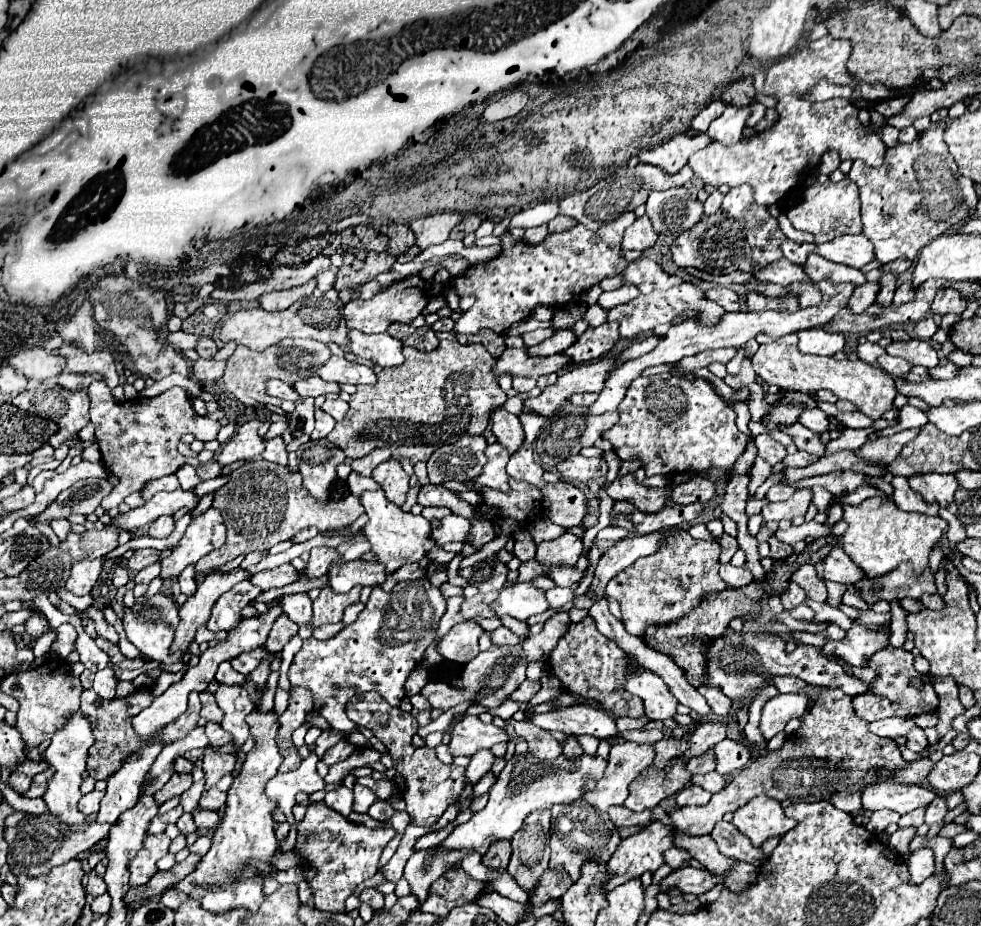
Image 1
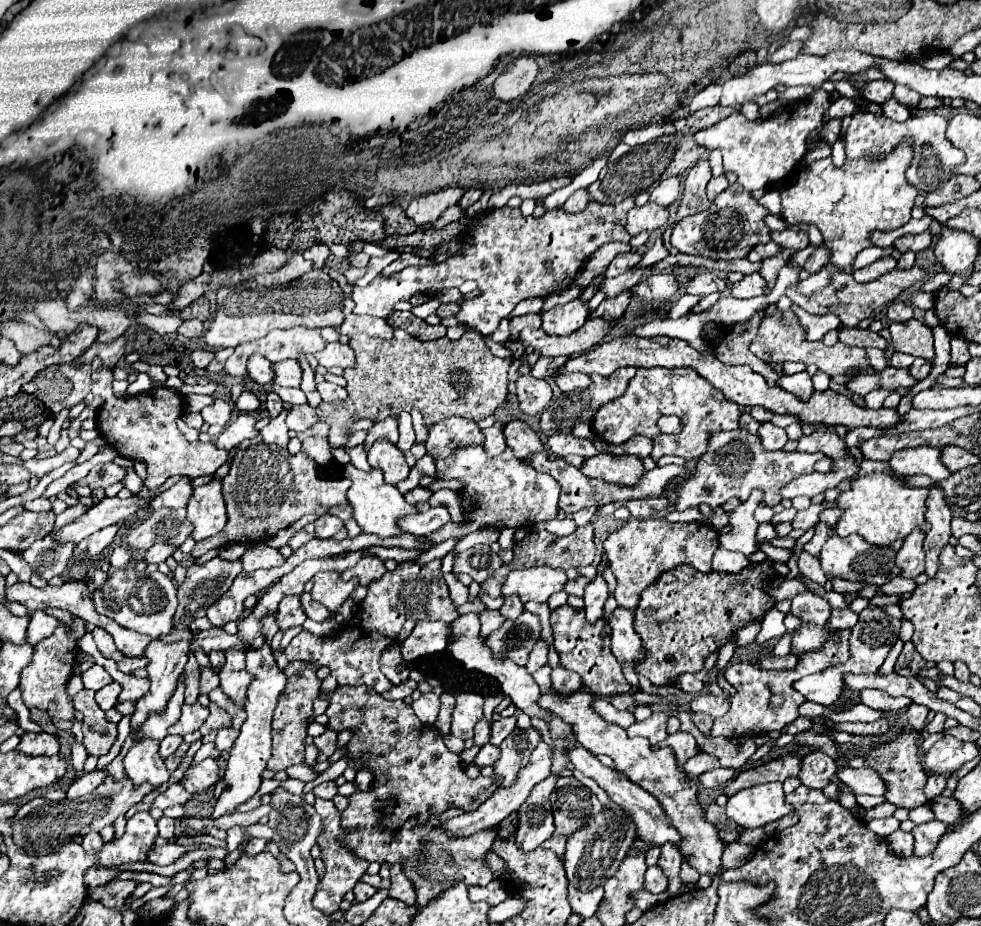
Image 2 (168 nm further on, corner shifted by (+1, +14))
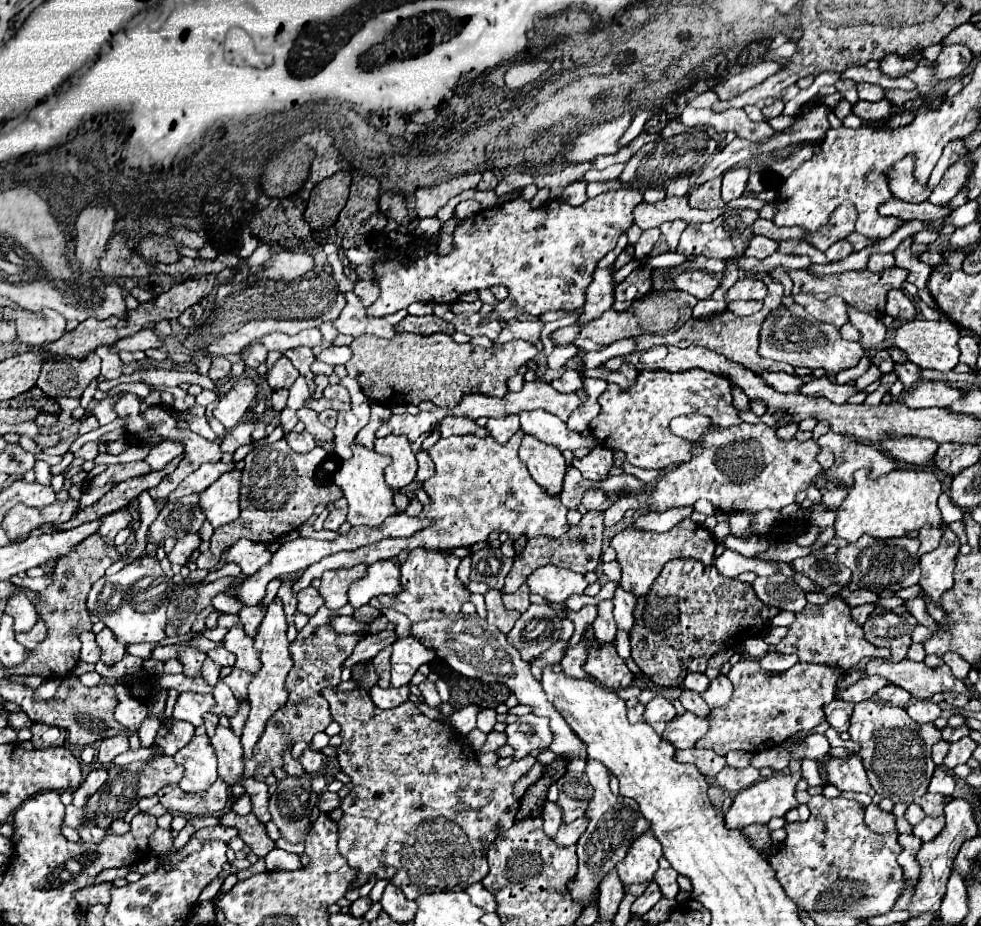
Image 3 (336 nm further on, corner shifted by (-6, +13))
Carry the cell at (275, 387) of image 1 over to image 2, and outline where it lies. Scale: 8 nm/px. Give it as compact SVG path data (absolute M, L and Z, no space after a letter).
M254 354L248 360L248 372L258 384L270 384L272 382L272 362L266 360L260 354Z

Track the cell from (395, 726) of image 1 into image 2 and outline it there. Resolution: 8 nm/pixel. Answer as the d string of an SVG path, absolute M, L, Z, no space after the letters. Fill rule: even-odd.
M338 686L330 698L326 716L330 718L328 728L336 732L344 728L354 730L348 742L348 754L356 762L364 750L372 754L370 764L360 764L374 772L372 788L352 794L348 808L342 812L342 824L356 828L346 836L344 844L368 862L404 862L404 874L414 882L418 904L428 904L428 900L434 900L444 888L452 888L458 882L466 886L488 884L494 874L484 864L484 854L492 848L496 828L470 838L450 838L438 826L426 822L430 808L432 812L444 812L448 806L476 810L492 796L500 778L478 776L470 780L464 774L460 756L444 746L442 734L436 732L434 726L422 724L410 704L384 700L382 694L372 692L372 688ZM376 808L380 808L382 814L376 814Z

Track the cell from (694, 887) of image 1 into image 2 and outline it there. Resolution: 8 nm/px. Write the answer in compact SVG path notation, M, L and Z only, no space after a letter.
M650 866L646 870L646 890L652 894L664 892L668 888L668 878L664 876L664 872L660 872L660 866Z

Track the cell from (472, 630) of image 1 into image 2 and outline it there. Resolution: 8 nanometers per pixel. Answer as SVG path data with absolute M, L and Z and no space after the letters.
M440 620L418 622L416 628L412 630L412 634L404 640L404 644L400 644L404 662L412 662L426 654L444 652L448 648L448 640L452 634L450 630L452 630L452 626L444 624Z

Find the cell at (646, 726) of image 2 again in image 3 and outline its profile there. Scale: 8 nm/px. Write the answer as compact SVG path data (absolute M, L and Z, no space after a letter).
M655 695L645 707L645 721L649 725L653 725L657 721L671 721L675 715L677 715L675 707L663 695Z

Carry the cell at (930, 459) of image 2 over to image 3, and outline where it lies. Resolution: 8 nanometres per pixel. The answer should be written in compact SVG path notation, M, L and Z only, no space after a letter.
M885 437L881 447L897 461L925 465L935 455L939 443L921 437Z

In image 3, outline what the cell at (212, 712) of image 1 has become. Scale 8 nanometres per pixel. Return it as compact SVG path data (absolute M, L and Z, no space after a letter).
M205 659L203 669L201 669L201 675L203 675L203 679L205 679L209 685L215 685L215 683L219 681L219 671L221 671L221 667L219 667L217 663L213 663L211 659Z

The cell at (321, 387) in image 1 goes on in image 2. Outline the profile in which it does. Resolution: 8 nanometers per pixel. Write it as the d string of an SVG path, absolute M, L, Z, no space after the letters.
M282 360L278 364L274 364L274 384L278 386L300 386L302 382L302 368L298 364L298 360Z

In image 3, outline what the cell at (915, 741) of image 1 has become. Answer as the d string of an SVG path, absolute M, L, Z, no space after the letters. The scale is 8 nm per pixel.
M913 701L905 709L909 717L915 719L917 723L933 723L941 715L939 705L935 705L933 701Z

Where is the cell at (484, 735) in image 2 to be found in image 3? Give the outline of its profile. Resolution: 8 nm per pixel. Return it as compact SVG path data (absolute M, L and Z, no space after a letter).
M481 709L477 715L477 729L481 729L483 733L491 733L493 725L497 723L495 717L497 717L495 709Z

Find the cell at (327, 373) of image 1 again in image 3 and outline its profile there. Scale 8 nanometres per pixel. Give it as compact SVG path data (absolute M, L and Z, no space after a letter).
M331 345L317 355L317 360L329 363L329 365L345 365L349 359L351 359L349 346Z

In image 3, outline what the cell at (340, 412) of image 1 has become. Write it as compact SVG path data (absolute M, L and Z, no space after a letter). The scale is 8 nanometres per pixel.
M329 385L325 389L325 397L327 399L339 399L343 403L349 403L349 391L343 385Z

